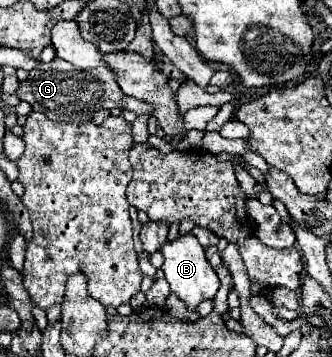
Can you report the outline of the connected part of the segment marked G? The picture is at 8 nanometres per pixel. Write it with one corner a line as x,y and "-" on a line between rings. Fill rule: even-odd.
53,58
49,64
39,64
27,74
27,80
21,82
17,96
33,106
33,110
39,110
47,114
51,120
57,122
89,122
95,112
99,110
109,110
109,108
127,108
133,110
135,114
149,114
153,110
151,104
131,98
123,94
117,86
115,74
109,68
91,68
91,70
81,70
75,68
73,64

